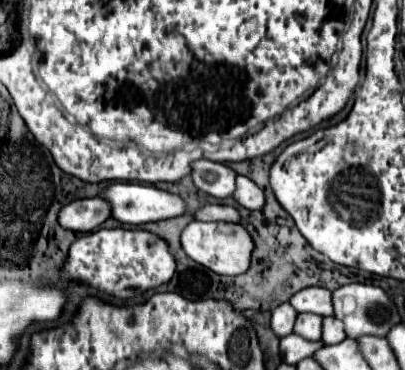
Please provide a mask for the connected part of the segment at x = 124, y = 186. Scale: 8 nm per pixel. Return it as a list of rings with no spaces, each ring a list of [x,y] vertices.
[[[115,183],[101,195],[113,207],[113,217],[127,225],[143,225],[149,221],[161,221],[179,217],[187,205],[179,195],[161,191],[155,185],[139,183]]]

